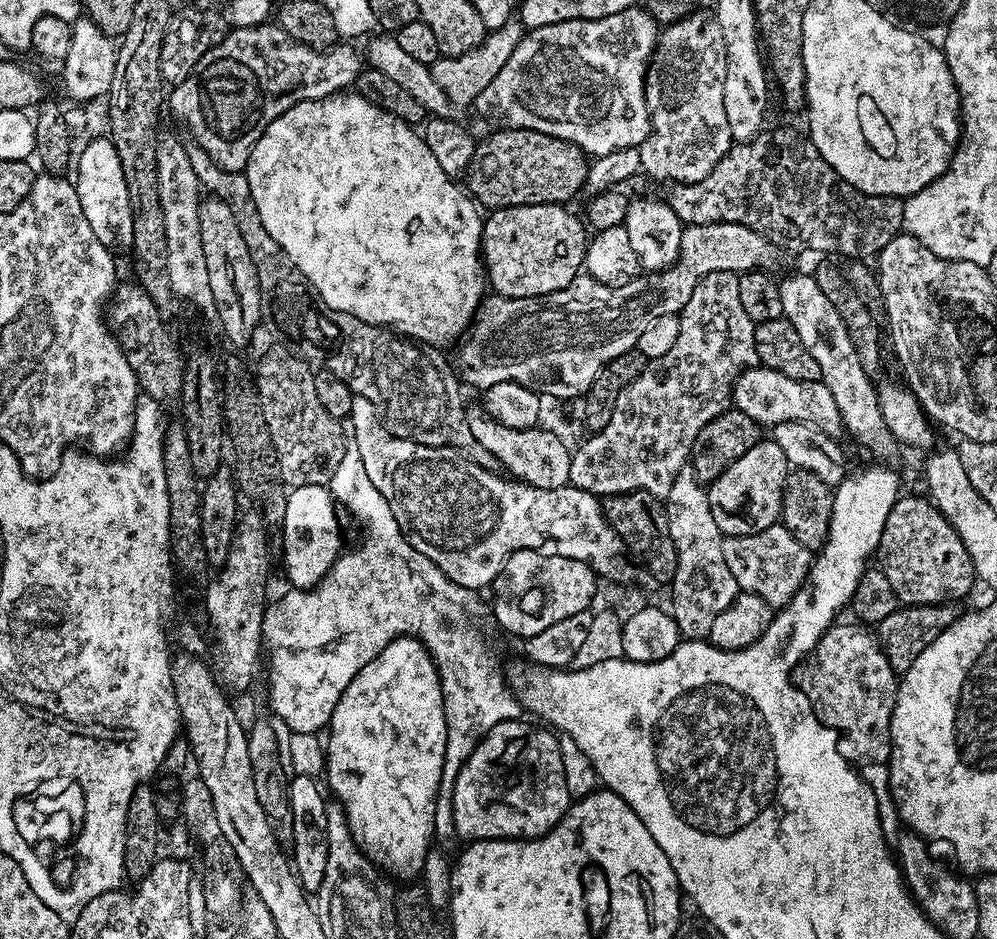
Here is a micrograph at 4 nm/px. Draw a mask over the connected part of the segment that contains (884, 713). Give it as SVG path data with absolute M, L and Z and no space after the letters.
M859 622L852 624L833 623L822 634L822 638L816 644L812 673L808 676L806 691L808 700L816 710L819 718L828 728L832 728L838 734L836 741L838 750L854 766L866 763L888 762L888 755L892 752L892 739L890 738L890 722L892 711L896 701L896 689L898 687L898 674L892 669L892 663L886 658L883 647L875 635L872 636L867 627Z

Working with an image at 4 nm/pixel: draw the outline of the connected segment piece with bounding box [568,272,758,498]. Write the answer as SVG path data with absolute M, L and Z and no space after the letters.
M711 272L700 279L698 286L694 286L694 294L690 294L690 302L686 302L686 306L680 311L681 326L678 329L678 338L675 339L674 346L662 357L658 357L657 360L648 361L648 364L642 370L642 374L638 374L638 378L634 378L634 382L630 382L630 386L626 386L626 390L622 390L622 394L618 394L618 402L614 402L610 422L606 422L606 426L601 432L591 433L587 437L589 440L580 449L575 449L572 452L570 478L568 479L568 484L571 487L586 490L597 498L618 496L622 492L649 492L655 496L667 498L670 494L670 486L674 486L674 478L678 478L678 474L689 463L692 448L696 444L702 426L706 426L714 418L718 418L718 414L728 411L732 404L732 385L736 383L736 377L744 369L757 367L758 364L756 347L754 346L756 325L753 324L750 314L746 314L746 310L742 310L742 302L738 299L739 281L740 276L734 272Z

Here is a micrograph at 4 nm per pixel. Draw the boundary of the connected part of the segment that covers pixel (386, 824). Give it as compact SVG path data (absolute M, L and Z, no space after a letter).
M415 636L398 637L386 646L386 650L382 650L382 654L378 654L378 658L374 658L369 664L362 666L362 670L358 670L358 674L354 674L354 682L350 682L350 686L346 686L346 690L332 715L332 722L326 729L326 779L328 778L328 784L332 787L333 794L337 796L333 797L344 809L344 816L348 820L348 829L356 845L364 851L365 856L377 868L383 870L389 877L397 876L400 880L408 880L411 876L419 877L423 873L424 859L434 844L434 833L436 831L434 810L436 809L436 795L442 782L447 733L448 727L446 726L440 675L436 669L436 663L432 661L432 656L424 647L424 643L416 639Z

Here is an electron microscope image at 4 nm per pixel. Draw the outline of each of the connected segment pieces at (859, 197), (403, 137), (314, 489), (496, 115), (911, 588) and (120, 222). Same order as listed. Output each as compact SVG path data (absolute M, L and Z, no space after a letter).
M770 128L760 131L756 137L746 144L733 143L728 154L722 157L718 166L714 166L714 170L710 170L710 174L706 174L706 178L702 178L693 184L677 184L671 189L673 192L666 196L666 201L684 226L689 224L741 224L758 234L762 234L762 238L770 241L773 249L779 251L781 248L784 252L841 252L842 255L846 256L845 258L851 258L853 261L867 261L868 256L872 256L872 258L879 257L880 251L894 237L901 235L904 227L903 210L905 203L901 197L866 194L862 190L850 186L850 182L843 180L832 169L830 162L826 162L826 158L822 158L822 154L818 154L818 150L812 145L811 139L803 131L800 131L800 133L795 132L792 128Z
M337 94L321 100L300 100L290 106L286 114L274 118L274 122L266 126L262 138L258 138L252 148L246 175L254 206L258 206L258 218L262 218L262 226L266 226L270 238L274 238L278 246L282 246L293 266L309 280L323 307L342 310L342 314L354 314L354 318L362 318L362 322L378 324L398 336L425 346L445 346L451 340L459 341L465 335L470 321L480 308L480 301L486 295L486 273L482 255L484 220L476 201L461 185L461 189L456 185L459 183L448 176L442 166L438 166L430 146L426 146L423 135L413 125L402 122L402 118L394 118L394 114L378 110L378 106L355 94Z
M311 484L295 489L294 502L286 506L286 518L282 529L284 536L284 572L293 589L315 588L339 558L340 520L336 517L338 505L325 485Z
M640 9L639 12L620 11L620 16L602 20L602 22L589 22L587 19L568 19L560 23L552 23L550 26L542 26L529 29L522 37L521 42L514 48L508 62L504 64L502 70L498 72L489 86L478 95L474 108L479 114L490 122L496 123L500 128L518 128L538 130L540 133L550 134L552 137L562 138L578 145L585 155L600 157L608 155L614 151L628 148L639 148L639 146L649 137L649 130L652 128L652 120L649 118L649 110L645 102L645 74L648 62L651 60L652 52L656 47L656 40L660 33L660 26L656 20L648 20L651 16L647 9Z
M901 495L890 510L890 518L886 518L886 526L882 526L882 538L878 549L878 567L890 586L894 586L894 594L900 599L901 605L913 604L950 604L963 601L963 596L977 583L975 568L970 554L963 545L958 531L951 522L940 513L931 499L924 496Z
M111 139L92 140L84 149L79 149L78 159L74 164L74 183L82 212L90 223L94 236L111 252L131 249L134 238L134 214L126 190L126 178L122 174L122 162L118 150Z

